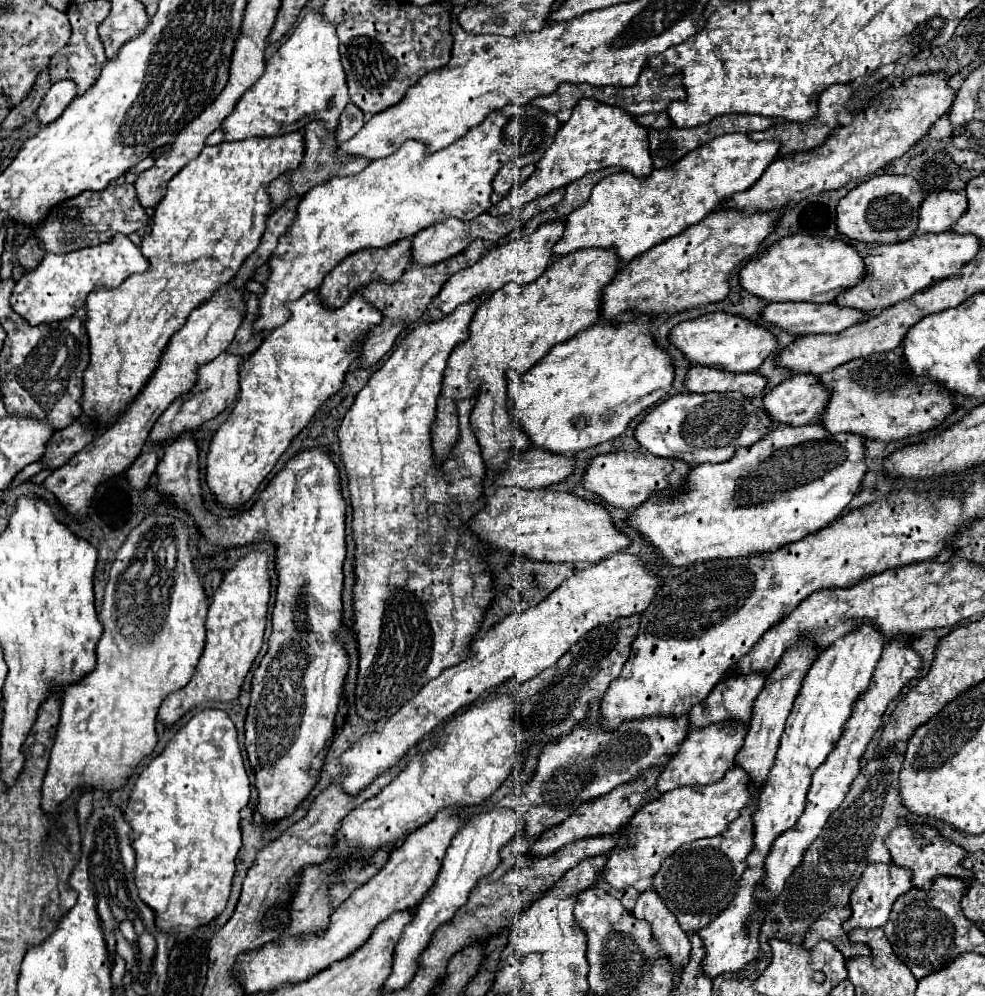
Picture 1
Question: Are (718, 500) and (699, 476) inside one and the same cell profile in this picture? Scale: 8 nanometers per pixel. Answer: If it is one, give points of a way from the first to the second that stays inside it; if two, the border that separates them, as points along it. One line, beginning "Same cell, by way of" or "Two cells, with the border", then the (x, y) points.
Same cell, by way of (712, 486)

